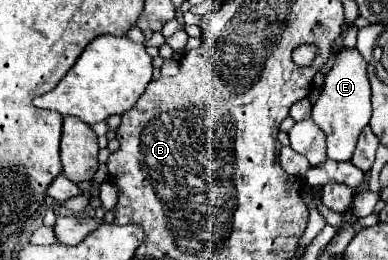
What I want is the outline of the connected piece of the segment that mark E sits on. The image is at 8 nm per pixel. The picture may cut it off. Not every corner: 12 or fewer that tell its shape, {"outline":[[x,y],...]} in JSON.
{"outline":[[358,49],[324,73],[312,119],[328,159],[348,161],[370,121],[370,83]]}

